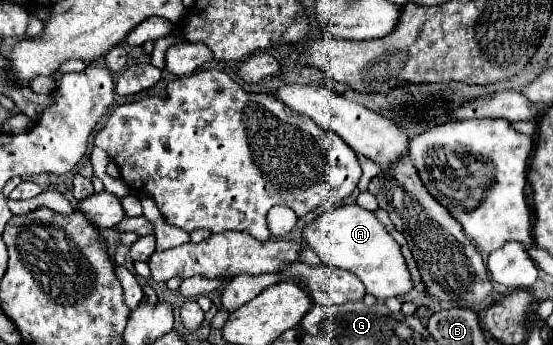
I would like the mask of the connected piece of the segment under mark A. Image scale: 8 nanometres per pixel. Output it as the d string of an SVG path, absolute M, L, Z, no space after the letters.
M357 203L337 207L317 217L303 229L303 241L325 263L355 273L363 281L367 293L375 295L377 299L403 297L413 289L413 279L405 265L401 245L391 237L375 213L359 207Z

